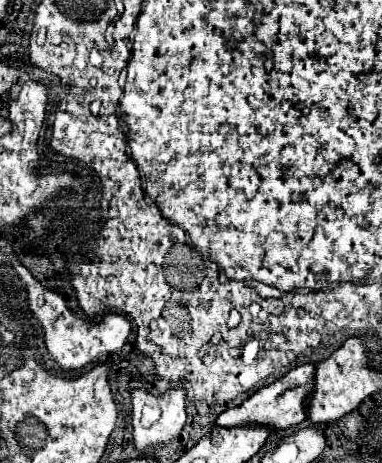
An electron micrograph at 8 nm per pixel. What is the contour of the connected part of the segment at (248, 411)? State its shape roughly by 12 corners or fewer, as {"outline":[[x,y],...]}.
{"outline":[[315,362],[225,410],[217,426],[291,428],[307,418]]}

